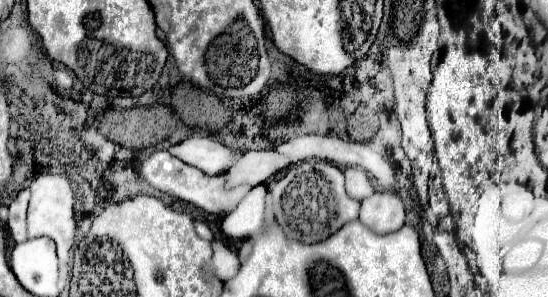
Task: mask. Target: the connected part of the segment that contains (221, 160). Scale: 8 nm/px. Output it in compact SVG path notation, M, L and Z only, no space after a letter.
M199 132L191 134L181 144L171 146L169 152L173 152L173 156L177 156L179 160L193 164L195 168L201 168L209 176L227 172L243 156L243 152L231 150L225 144L211 140L209 136Z

